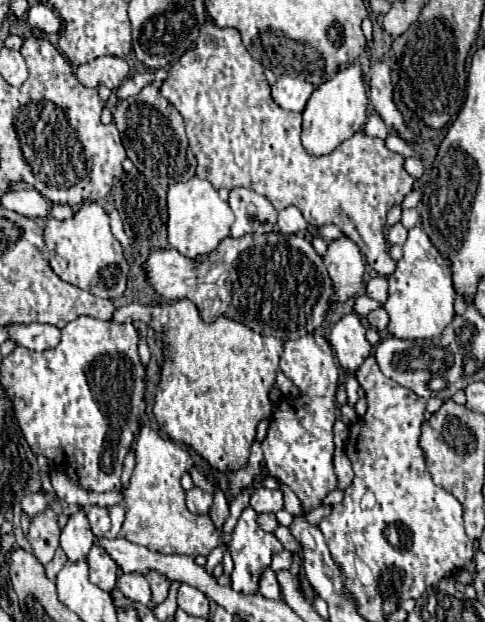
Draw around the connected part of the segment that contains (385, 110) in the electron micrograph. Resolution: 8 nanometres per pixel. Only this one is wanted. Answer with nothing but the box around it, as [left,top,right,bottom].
[370,60,414,140]

